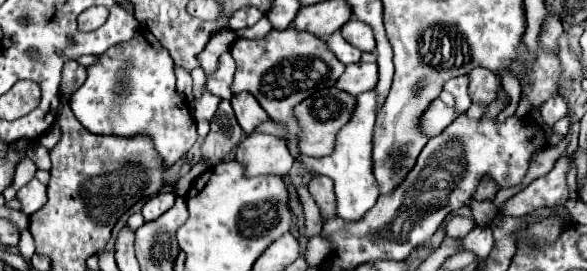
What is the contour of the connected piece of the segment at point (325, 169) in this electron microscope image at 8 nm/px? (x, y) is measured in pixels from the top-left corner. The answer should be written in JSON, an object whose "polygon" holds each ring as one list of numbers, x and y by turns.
{"polygon":[[367,91,357,95,357,109,337,135,335,151,327,157,313,159,299,155,299,161,303,163,303,171,313,171,319,175,327,175,335,181,335,197,337,197,337,217,341,217,347,223,355,223,363,219,363,215,377,203,379,187,375,183,373,171,371,171,371,137,373,137,373,125,375,125,375,109,377,109,377,93]]}

